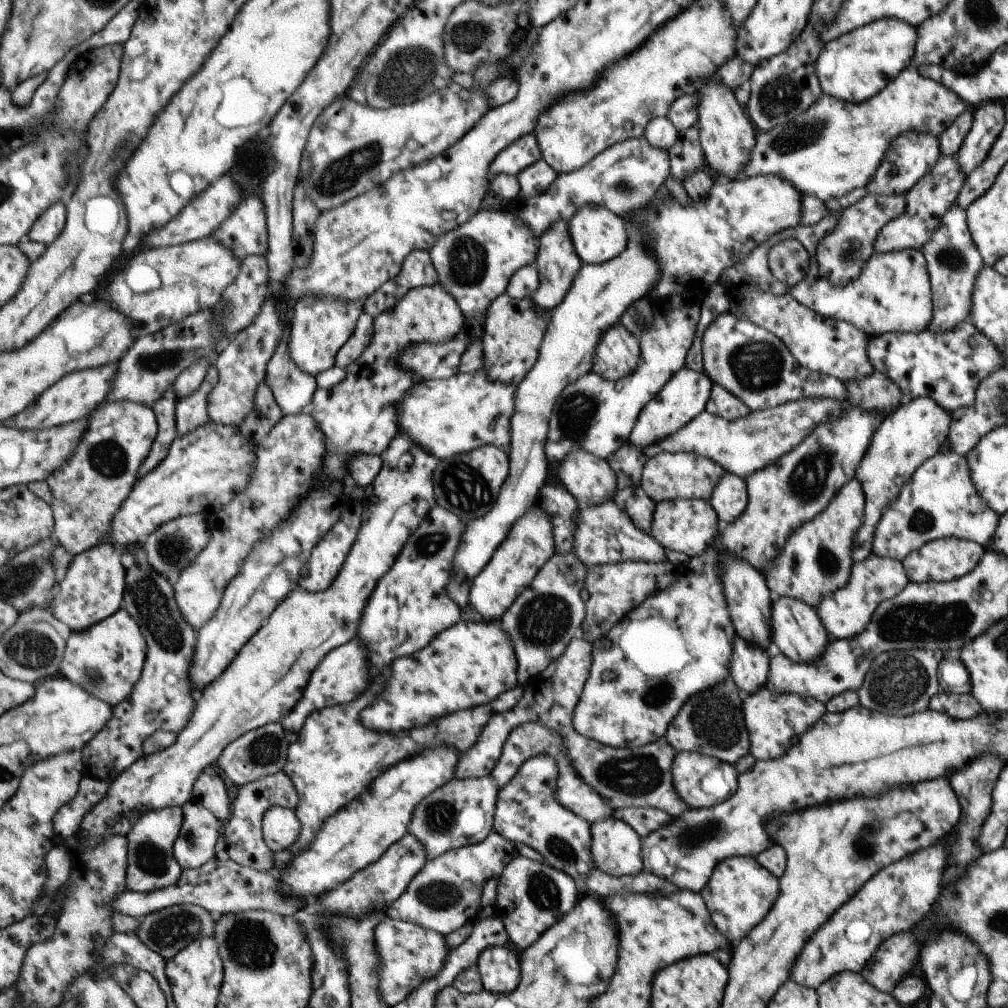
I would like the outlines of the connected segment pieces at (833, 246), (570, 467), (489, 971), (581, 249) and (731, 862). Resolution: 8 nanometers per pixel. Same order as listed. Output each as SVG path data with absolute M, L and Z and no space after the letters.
M867 193L852 205L844 205L836 220L833 232L825 235L816 244L816 269L819 276L829 284L844 287L859 276L860 270L871 256L877 233L884 224L904 212L904 195L876 195Z
M579 448L559 463L560 484L578 500L581 510L611 501L616 494L616 474L607 460Z
M507 946L491 947L478 960L485 991L507 995L522 982L521 956Z
M587 205L582 208L570 221L570 233L574 245L585 264L605 263L623 252L628 241L628 224L626 219L610 209Z
M732 856L715 865L707 884L698 893L716 930L721 931L733 946L765 918L778 892L778 878L753 857Z

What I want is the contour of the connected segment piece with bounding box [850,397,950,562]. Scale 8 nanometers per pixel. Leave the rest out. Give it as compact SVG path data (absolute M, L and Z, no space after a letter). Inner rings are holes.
M929 397L910 399L886 414L875 427L867 450L855 469L854 478L864 496L861 526L854 534L851 547L852 562L867 558L872 552L872 538L883 511L897 498L900 488L911 478L916 468L935 453L949 432L950 414Z

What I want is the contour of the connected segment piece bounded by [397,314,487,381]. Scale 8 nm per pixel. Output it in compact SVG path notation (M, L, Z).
M486 316L467 319L464 330L446 343L421 343L408 347L397 362L404 369L416 372L422 380L448 379L457 375L468 344L486 332Z

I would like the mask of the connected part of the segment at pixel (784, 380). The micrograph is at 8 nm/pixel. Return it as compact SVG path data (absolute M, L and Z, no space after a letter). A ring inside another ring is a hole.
M722 312L708 324L701 334L701 356L704 374L712 383L720 384L727 392L736 396L750 411L758 411L799 400L800 398L821 397L845 402L846 388L836 378L805 370L796 363L789 349L763 327L749 319L735 318L732 313Z

